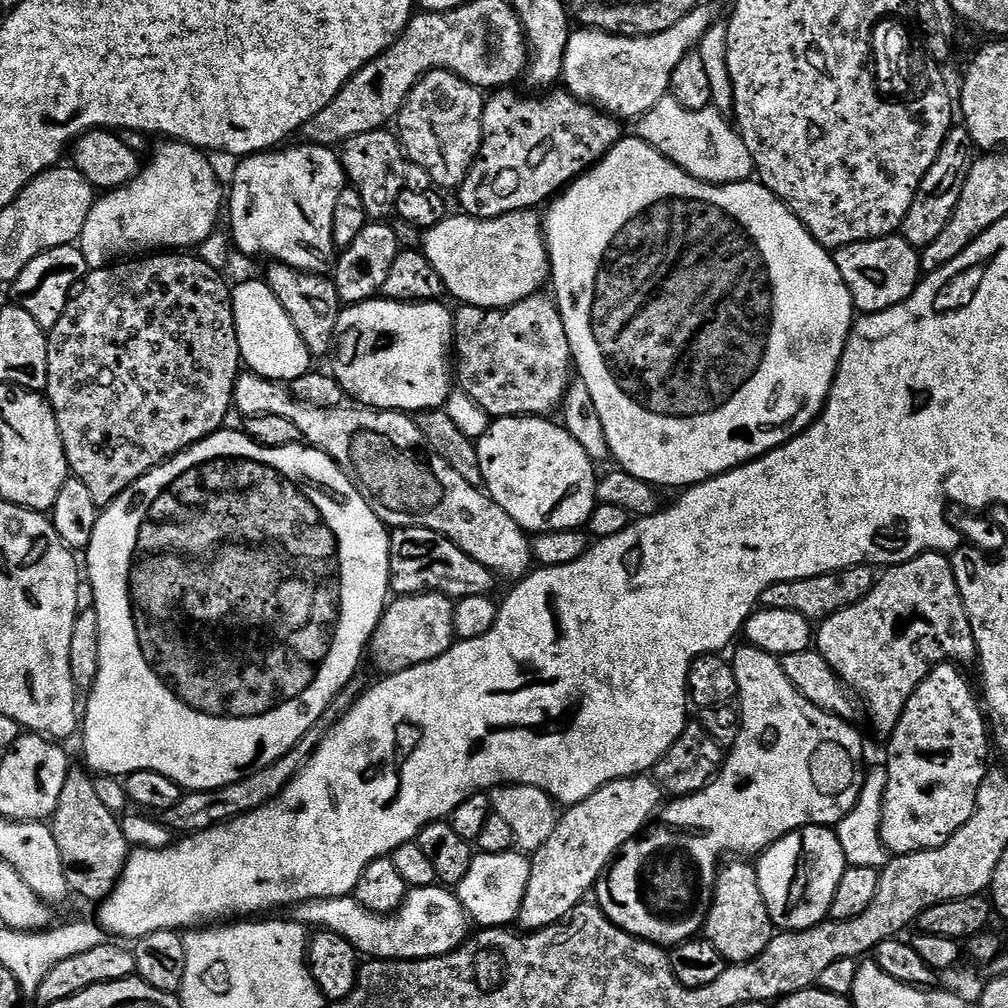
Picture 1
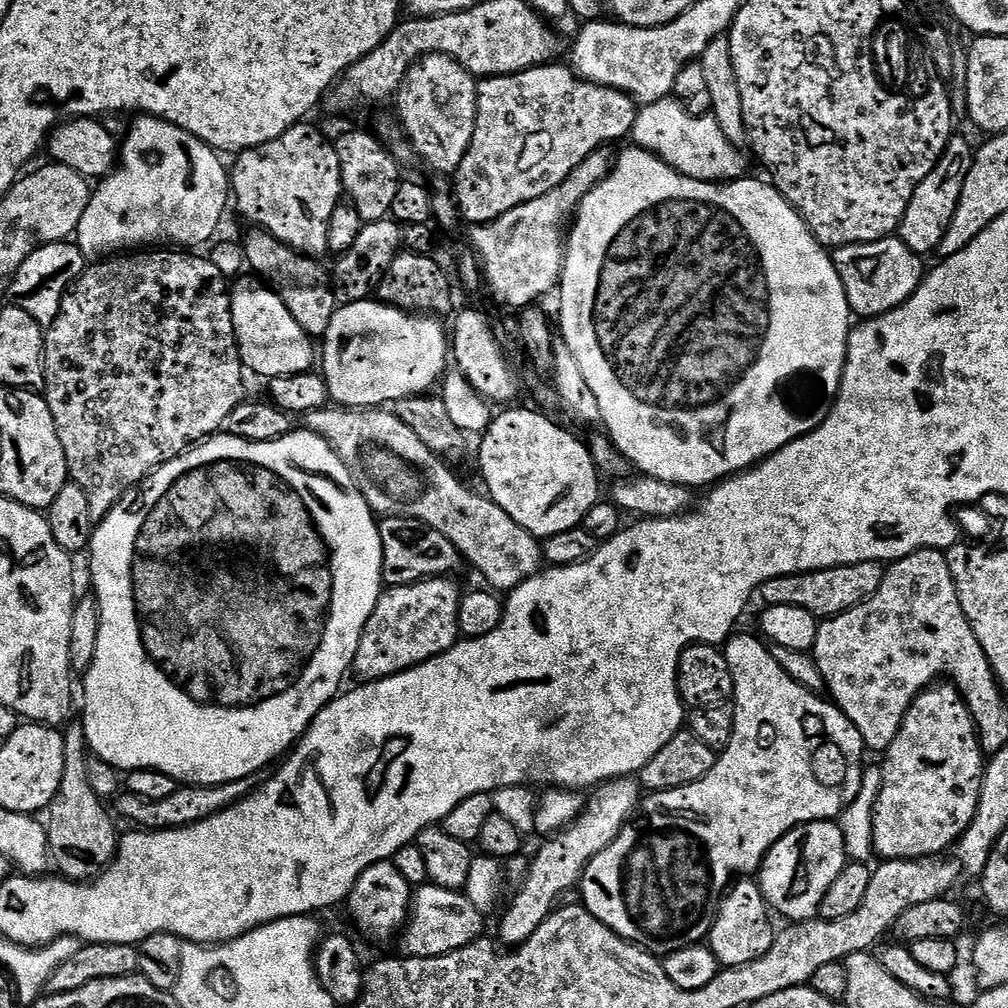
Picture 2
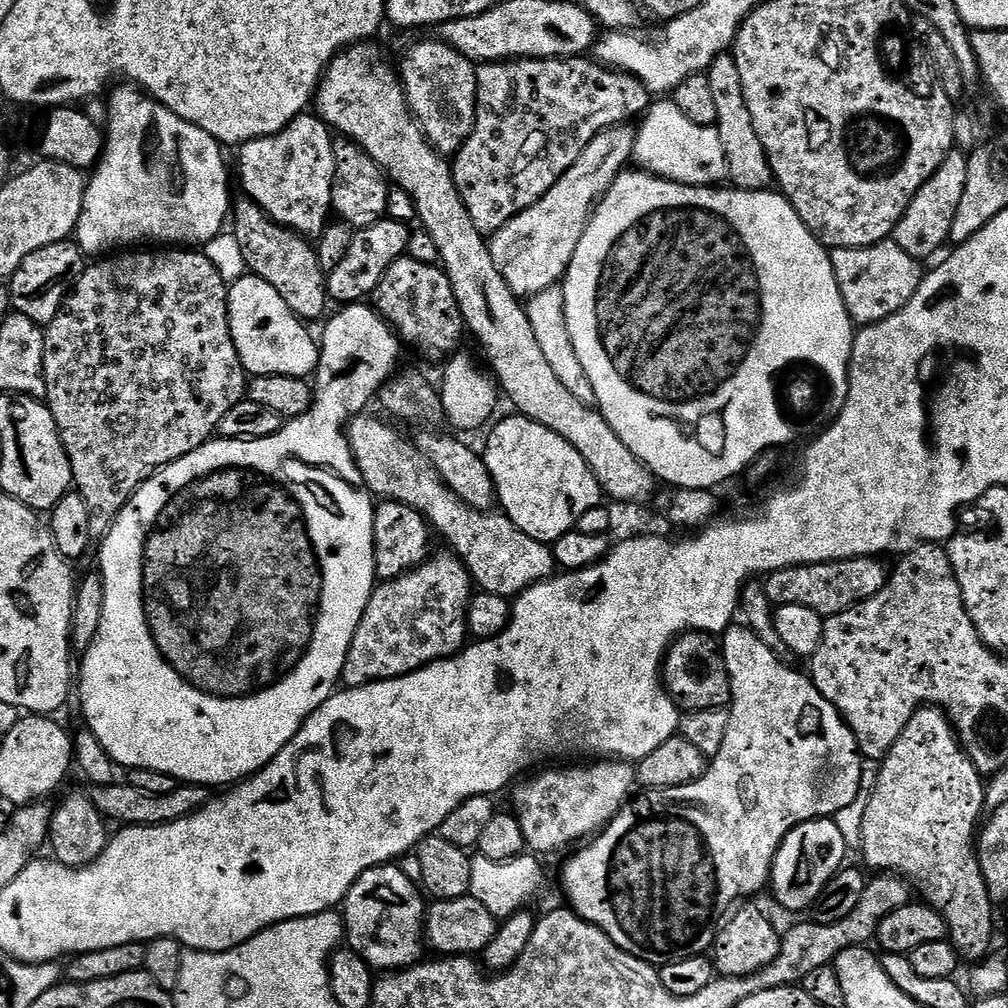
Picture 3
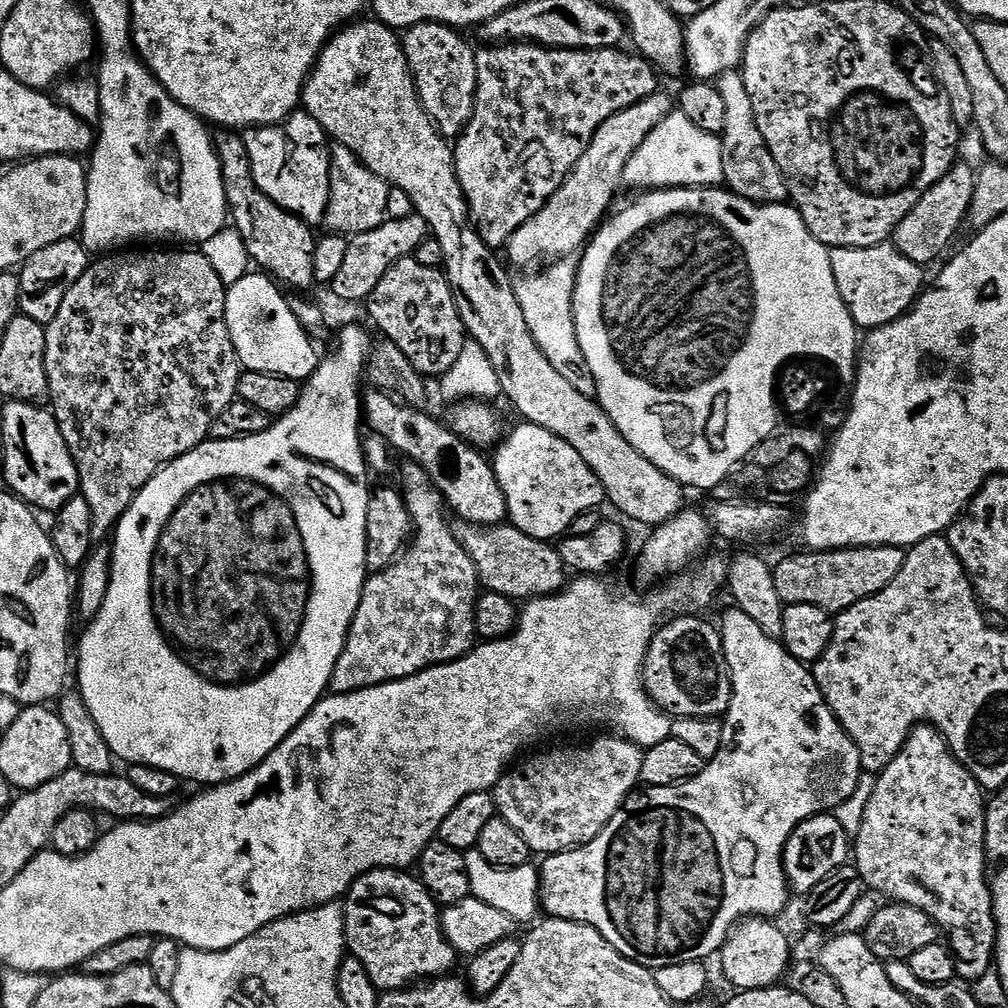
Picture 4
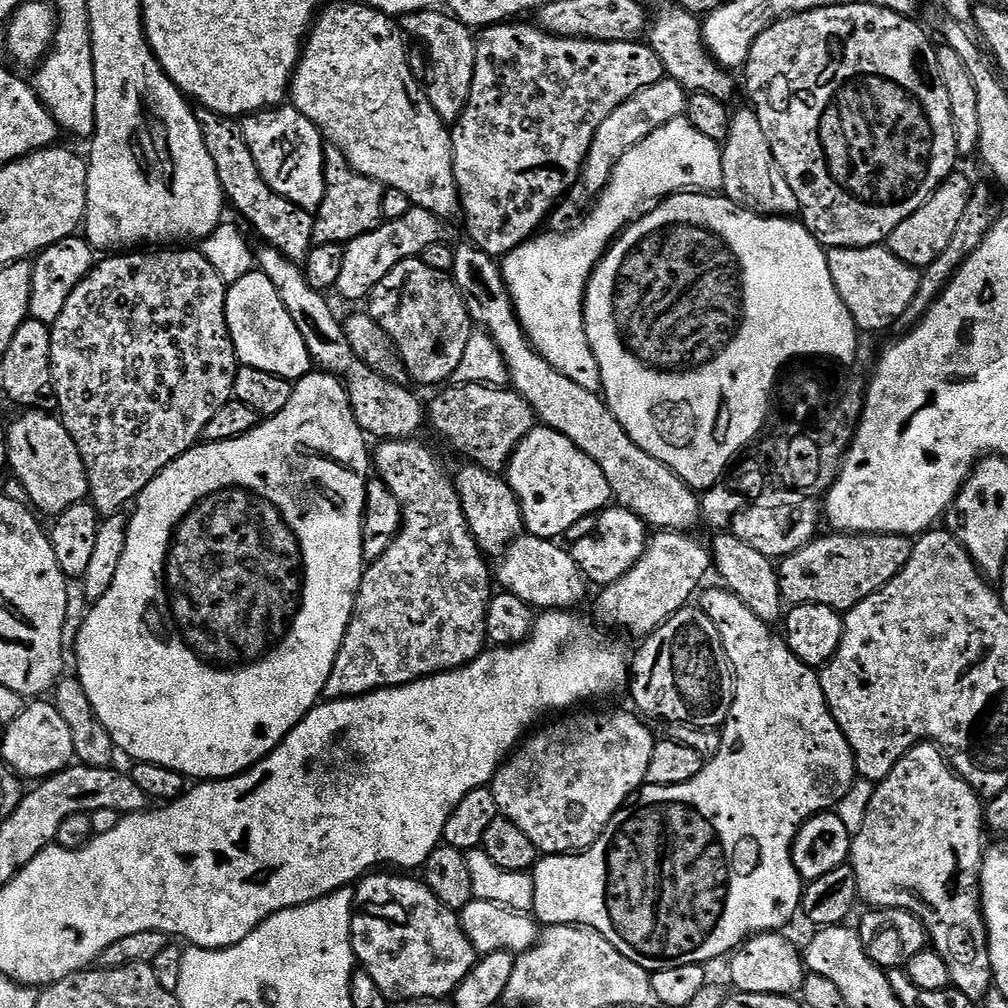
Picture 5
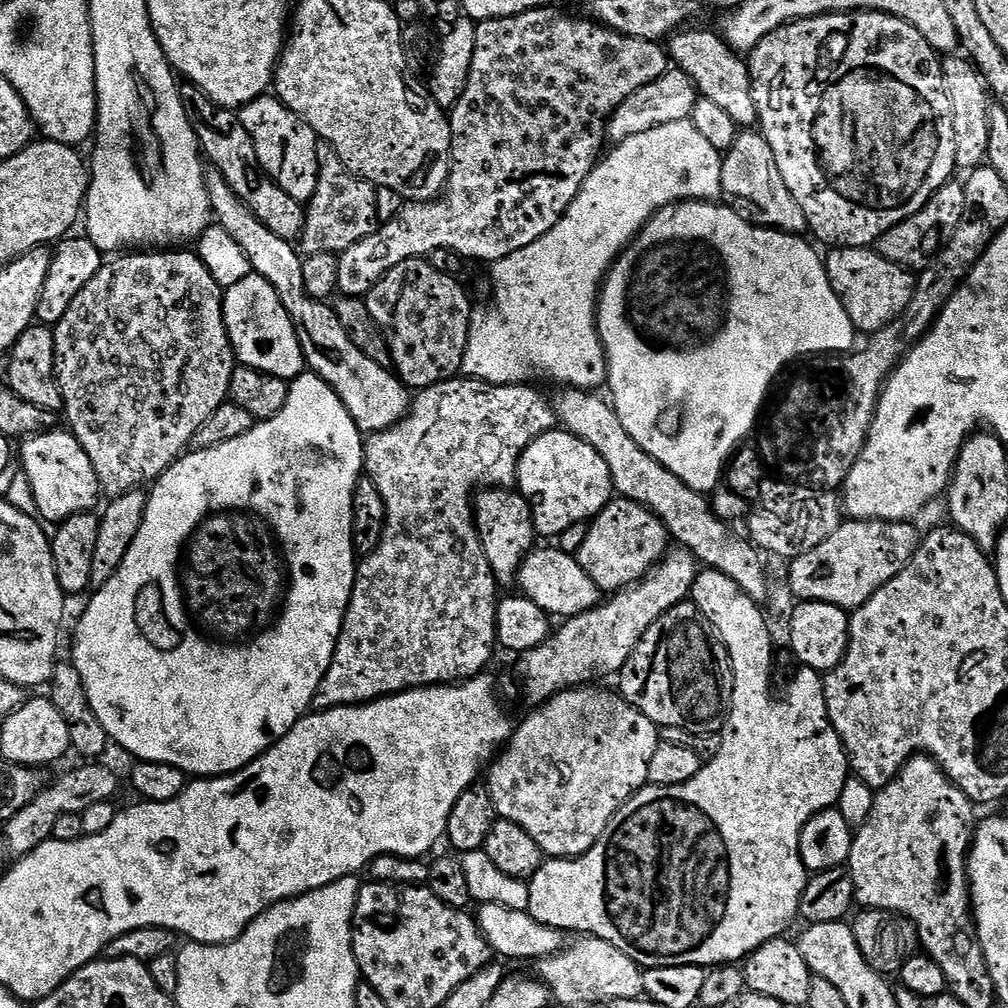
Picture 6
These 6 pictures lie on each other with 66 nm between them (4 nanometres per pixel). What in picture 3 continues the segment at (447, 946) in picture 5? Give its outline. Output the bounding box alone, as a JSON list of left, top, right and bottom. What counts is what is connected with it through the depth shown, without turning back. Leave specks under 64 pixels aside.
[342,863,426,973]

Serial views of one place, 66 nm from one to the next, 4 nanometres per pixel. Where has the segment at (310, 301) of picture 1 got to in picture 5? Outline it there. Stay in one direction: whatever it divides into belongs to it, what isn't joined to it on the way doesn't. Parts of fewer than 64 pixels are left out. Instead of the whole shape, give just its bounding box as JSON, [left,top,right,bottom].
[199,111,314,261]

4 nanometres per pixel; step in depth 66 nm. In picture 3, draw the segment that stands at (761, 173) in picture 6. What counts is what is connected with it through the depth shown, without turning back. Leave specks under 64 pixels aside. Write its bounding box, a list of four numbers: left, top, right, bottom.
[706,54,774,192]

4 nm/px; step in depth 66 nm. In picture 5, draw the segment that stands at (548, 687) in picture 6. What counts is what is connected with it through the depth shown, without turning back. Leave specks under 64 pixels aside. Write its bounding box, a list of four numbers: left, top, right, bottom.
[596,531,712,638]

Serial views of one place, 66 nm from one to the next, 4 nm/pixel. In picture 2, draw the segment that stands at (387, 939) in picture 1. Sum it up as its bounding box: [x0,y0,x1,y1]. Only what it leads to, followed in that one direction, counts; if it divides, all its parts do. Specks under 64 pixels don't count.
[402,882,486,958]

